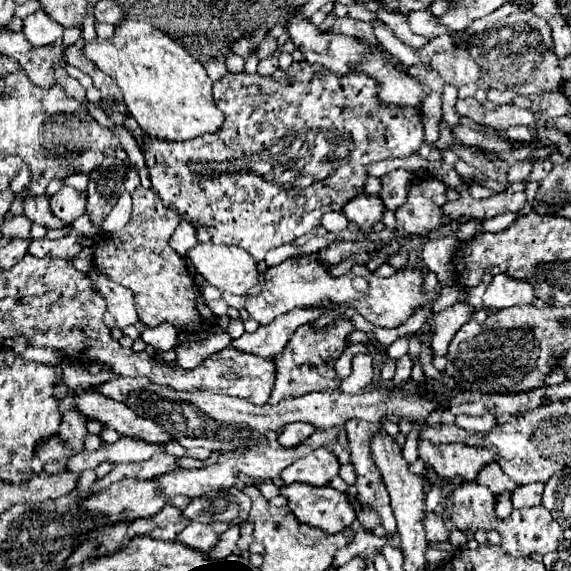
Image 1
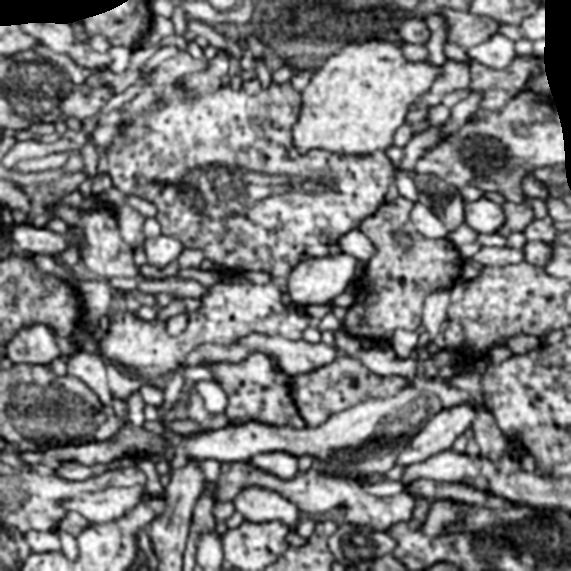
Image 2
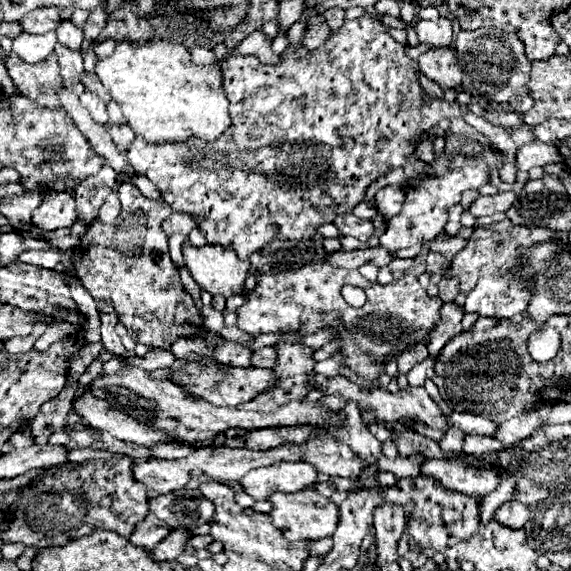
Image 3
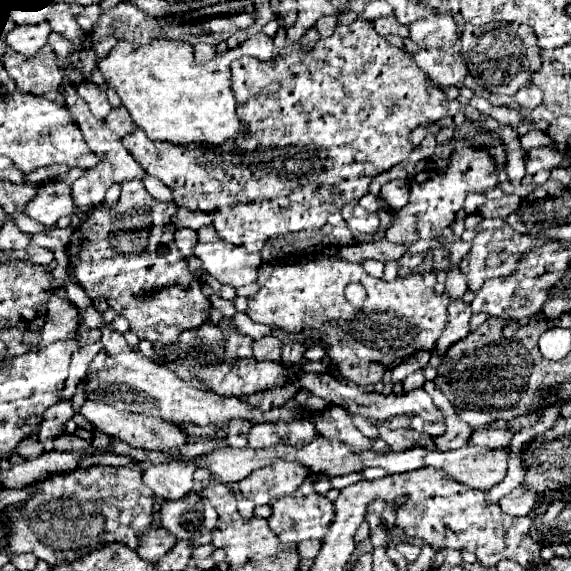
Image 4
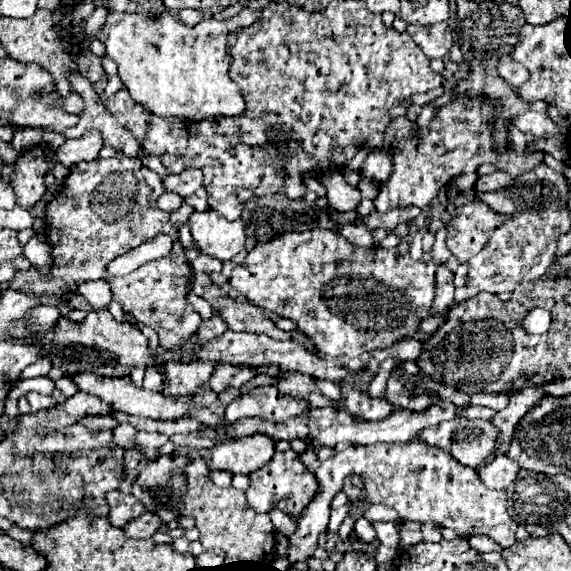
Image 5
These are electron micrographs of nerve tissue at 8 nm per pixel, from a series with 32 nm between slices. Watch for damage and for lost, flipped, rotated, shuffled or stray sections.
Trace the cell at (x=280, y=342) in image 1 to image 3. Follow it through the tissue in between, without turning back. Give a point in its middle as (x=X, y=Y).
(x=231, y=353)

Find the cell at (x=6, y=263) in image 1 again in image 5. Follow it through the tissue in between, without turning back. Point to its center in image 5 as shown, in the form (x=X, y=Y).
(x=0, y=196)

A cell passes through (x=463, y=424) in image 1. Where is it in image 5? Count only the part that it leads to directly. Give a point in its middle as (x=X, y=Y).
(x=472, y=412)

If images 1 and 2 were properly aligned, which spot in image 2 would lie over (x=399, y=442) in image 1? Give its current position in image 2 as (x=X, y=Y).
(x=167, y=482)

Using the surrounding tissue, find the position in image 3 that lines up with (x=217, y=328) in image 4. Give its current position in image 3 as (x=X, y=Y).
(x=209, y=343)

